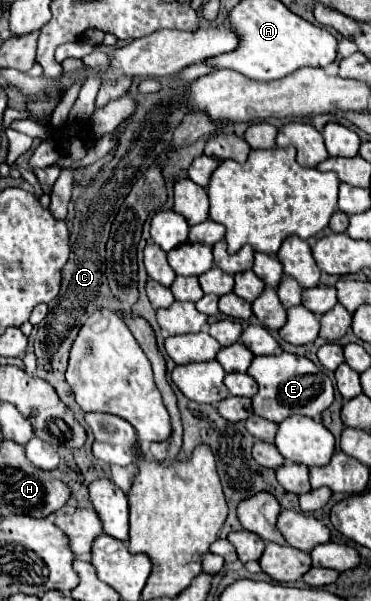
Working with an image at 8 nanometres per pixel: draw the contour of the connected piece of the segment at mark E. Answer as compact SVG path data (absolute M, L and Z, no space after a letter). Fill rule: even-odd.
M279 351L275 355L259 355L253 357L247 371L259 385L257 395L253 397L253 413L269 419L273 423L281 423L291 415L305 415L319 419L321 413L333 403L333 383L331 379L309 359Z

